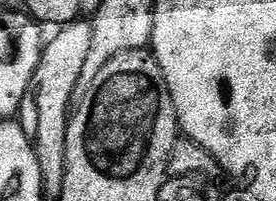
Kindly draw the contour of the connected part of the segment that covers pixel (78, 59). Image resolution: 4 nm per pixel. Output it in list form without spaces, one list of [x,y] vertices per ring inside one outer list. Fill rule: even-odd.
[[[74,19],[60,26],[53,41],[46,40],[41,50],[41,58],[27,91],[21,99],[19,124],[29,134],[33,150],[39,159],[42,170],[60,170],[65,155],[65,123],[69,120],[69,107],[73,88],[90,56],[93,45],[93,26],[88,20]]]

